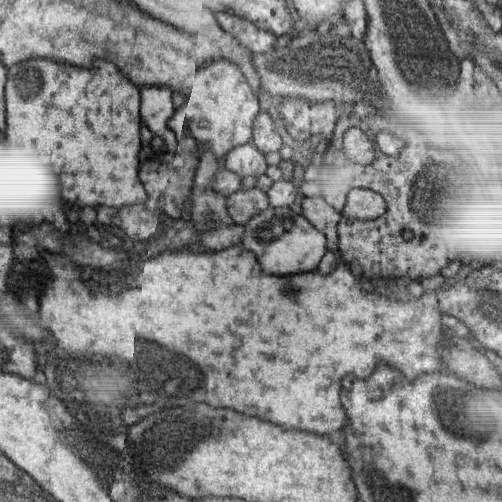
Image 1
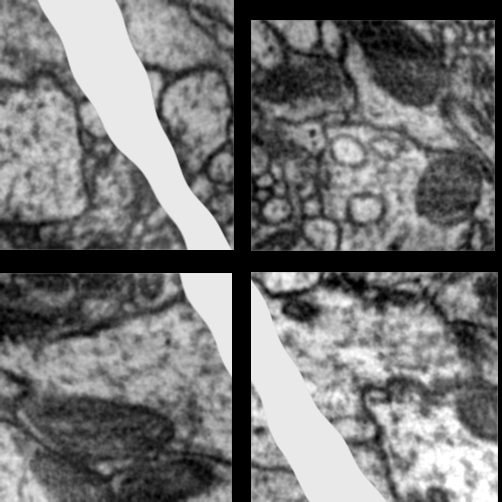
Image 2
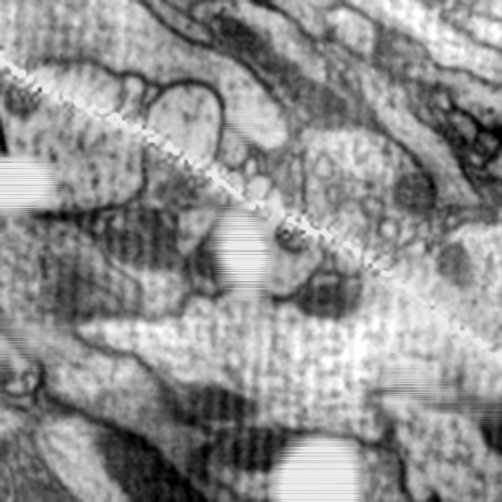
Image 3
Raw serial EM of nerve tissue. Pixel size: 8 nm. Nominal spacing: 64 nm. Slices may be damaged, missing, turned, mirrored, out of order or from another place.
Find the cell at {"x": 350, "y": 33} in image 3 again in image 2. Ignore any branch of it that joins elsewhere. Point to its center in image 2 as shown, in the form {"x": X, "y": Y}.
{"x": 331, "y": 36}

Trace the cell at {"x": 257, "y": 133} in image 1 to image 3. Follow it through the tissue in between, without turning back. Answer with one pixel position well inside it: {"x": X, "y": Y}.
{"x": 234, "y": 151}

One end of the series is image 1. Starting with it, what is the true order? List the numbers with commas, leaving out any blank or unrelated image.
1, 2, 3

